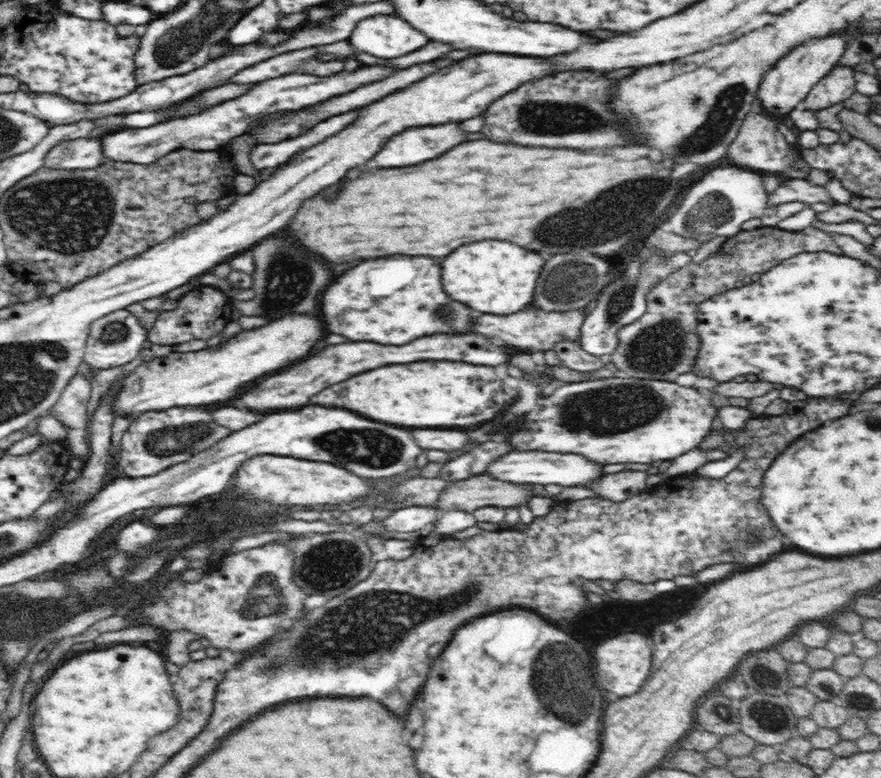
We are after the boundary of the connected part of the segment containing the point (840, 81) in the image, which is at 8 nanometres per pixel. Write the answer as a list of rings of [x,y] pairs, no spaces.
[[[838,65],[812,88],[804,99],[804,109],[816,112],[830,108],[855,92],[855,72],[850,67]]]

